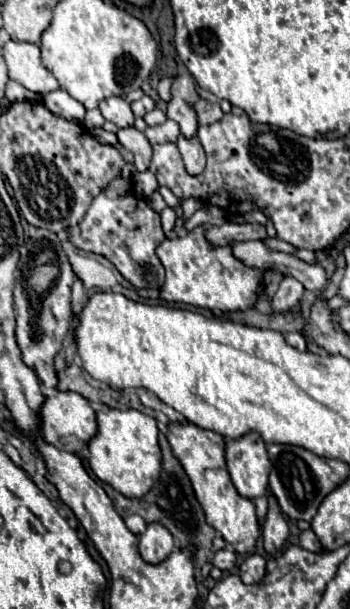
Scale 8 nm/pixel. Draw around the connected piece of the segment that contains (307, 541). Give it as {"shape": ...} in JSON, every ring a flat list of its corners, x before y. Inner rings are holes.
{"shape":[[304,529,300,533,300,547,308,549,308,551,314,551,314,553,320,551,320,543,318,543,318,539,316,539,316,535,314,535,312,529]]}

